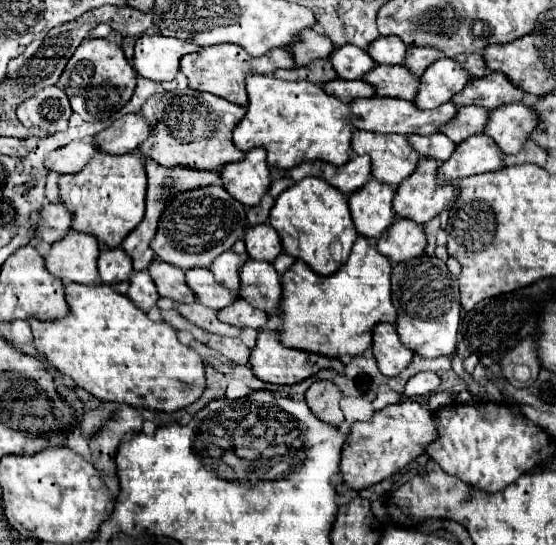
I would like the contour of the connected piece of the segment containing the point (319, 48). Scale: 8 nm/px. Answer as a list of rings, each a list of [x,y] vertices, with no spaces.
[[[306,29],[292,43],[292,55],[296,65],[310,65],[316,59],[326,59],[334,49],[336,47],[332,45],[332,41],[324,37],[324,33],[318,33],[314,29]]]

